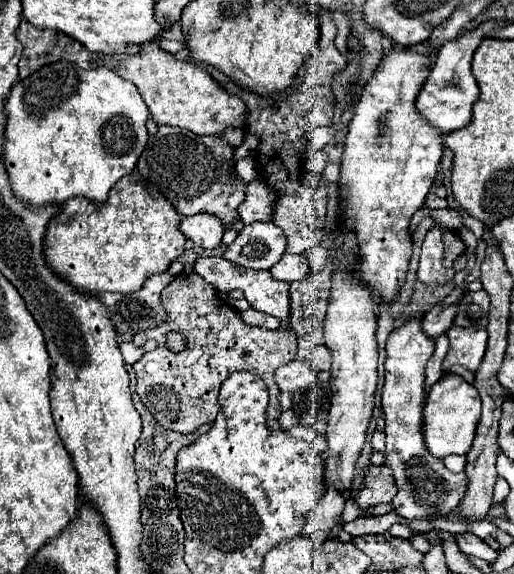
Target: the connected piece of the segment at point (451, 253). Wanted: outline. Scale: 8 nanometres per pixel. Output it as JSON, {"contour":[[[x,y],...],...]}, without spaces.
{"contour":[[[445,230],[443,232],[443,246],[445,246],[445,266],[451,266],[453,260],[465,252],[465,246],[459,238],[457,232],[451,232],[451,230]]]}

